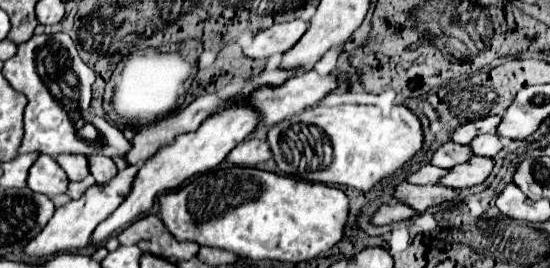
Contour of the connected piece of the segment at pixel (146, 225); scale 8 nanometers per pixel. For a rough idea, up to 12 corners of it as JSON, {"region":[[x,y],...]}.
{"region":[[156,215],[134,221],[118,235],[120,245],[156,237],[164,223]]}

